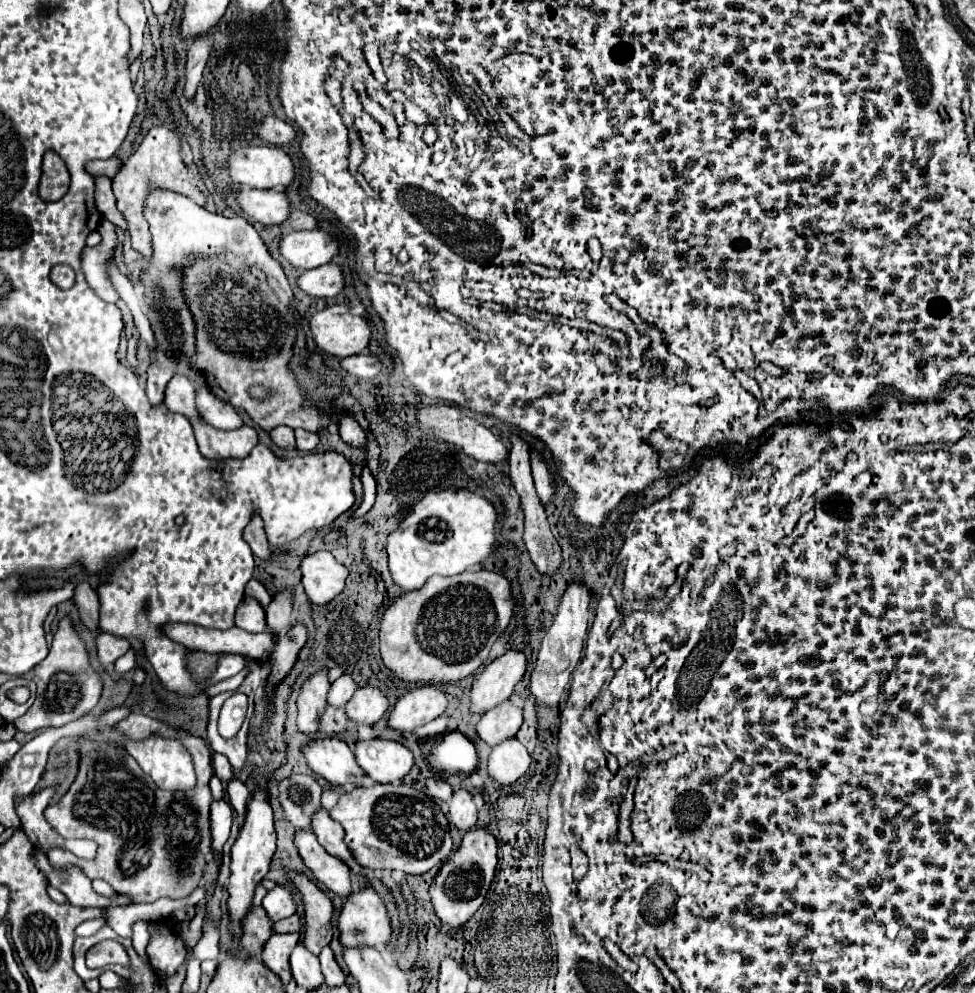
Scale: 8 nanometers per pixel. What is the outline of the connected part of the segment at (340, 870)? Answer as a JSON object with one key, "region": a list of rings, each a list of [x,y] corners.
{"region":[[[312,830],[298,832],[294,842],[298,846],[304,864],[312,870],[314,878],[328,890],[332,890],[336,896],[346,900],[348,894],[352,894],[350,868],[340,858],[332,858],[330,854],[324,852]]]}

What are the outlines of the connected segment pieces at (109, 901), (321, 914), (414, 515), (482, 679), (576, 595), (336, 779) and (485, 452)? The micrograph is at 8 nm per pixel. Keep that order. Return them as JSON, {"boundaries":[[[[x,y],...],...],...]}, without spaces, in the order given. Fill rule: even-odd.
{"boundaries":[[[[36,850],[36,862],[48,874],[50,886],[60,888],[68,896],[70,904],[76,904],[76,906],[126,906],[130,904],[128,898],[124,898],[122,894],[116,894],[112,898],[96,894],[91,886],[91,880],[77,866],[70,865],[64,867],[64,870],[52,870],[48,858],[40,850]]],[[[288,872],[288,878],[294,882],[294,886],[302,892],[306,902],[306,934],[304,934],[304,946],[312,954],[320,954],[324,946],[332,940],[332,902],[328,896],[304,874]]],[[[446,488],[426,494],[388,536],[386,550],[394,582],[404,592],[418,590],[434,574],[456,576],[466,568],[480,564],[494,552],[496,518],[494,506],[466,488]]],[[[508,650],[500,658],[492,660],[474,676],[470,690],[470,710],[474,714],[484,714],[492,706],[502,704],[514,692],[514,686],[522,680],[528,660],[520,650]]],[[[570,582],[558,604],[558,614],[554,618],[554,624],[550,626],[548,634],[542,640],[538,662],[532,672],[530,692],[538,704],[558,706],[564,700],[566,686],[570,682],[570,674],[574,672],[574,668],[578,666],[580,656],[582,656],[586,630],[588,630],[588,604],[590,604],[588,586],[584,582]]],[[[340,738],[312,740],[302,748],[302,754],[306,756],[306,762],[318,776],[326,778],[336,786],[348,782],[356,784],[360,778],[366,776],[364,770],[358,766],[348,744]]],[[[436,404],[436,406],[424,406],[418,410],[418,420],[426,426],[432,428],[432,432],[436,432],[438,438],[452,442],[456,446],[460,446],[468,456],[482,460],[482,462],[490,462],[490,464],[502,464],[508,460],[508,448],[486,428],[482,426],[478,420],[474,420],[472,416],[468,416],[466,412],[458,410],[458,408],[450,408],[448,404]]]]}

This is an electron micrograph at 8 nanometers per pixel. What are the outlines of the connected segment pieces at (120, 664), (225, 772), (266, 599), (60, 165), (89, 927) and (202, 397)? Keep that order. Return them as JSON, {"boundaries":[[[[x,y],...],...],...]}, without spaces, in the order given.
{"boundaries":[[[[134,649],[128,650],[126,654],[124,654],[123,656],[116,660],[114,665],[116,673],[121,677],[128,673],[129,671],[131,671],[136,665],[135,650]]],[[[213,753],[212,757],[214,773],[220,780],[230,781],[235,778],[232,767],[224,755]]],[[[252,578],[248,584],[246,584],[246,596],[254,596],[264,608],[270,604],[270,594],[268,594],[268,590],[264,588],[264,584],[260,582],[260,580],[256,580],[256,578]]],[[[46,152],[40,178],[40,198],[58,200],[60,196],[64,196],[66,188],[68,188],[68,170],[64,166],[64,160],[56,152]]],[[[100,918],[100,920],[88,920],[88,922],[82,922],[78,928],[76,928],[76,936],[92,936],[96,934],[102,926],[106,926],[106,922]]],[[[202,388],[198,392],[196,404],[198,404],[198,412],[202,420],[216,428],[234,430],[242,426],[242,418],[236,414],[236,410],[228,406],[228,402],[222,402],[220,398],[216,398],[208,388]]]]}

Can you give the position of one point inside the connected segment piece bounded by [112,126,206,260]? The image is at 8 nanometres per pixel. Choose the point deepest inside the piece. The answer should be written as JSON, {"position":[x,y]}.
{"position":[157,164]}

